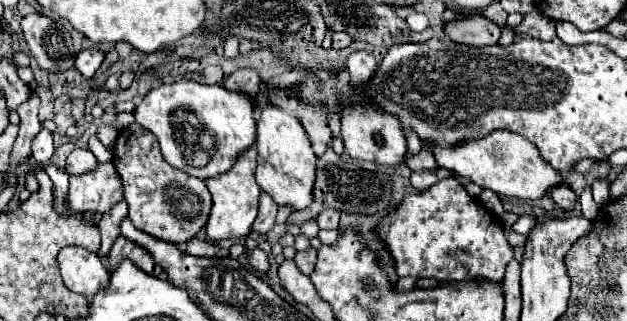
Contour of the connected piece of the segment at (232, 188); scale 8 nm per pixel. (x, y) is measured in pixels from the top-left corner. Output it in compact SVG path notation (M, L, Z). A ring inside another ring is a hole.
M253 146L245 154L239 156L237 164L229 172L207 180L207 186L215 200L207 226L205 226L209 240L239 238L239 236L247 236L251 232L251 226L257 218L257 206L259 206L259 194L261 194L261 188L255 182L255 166L257 166L257 148Z

